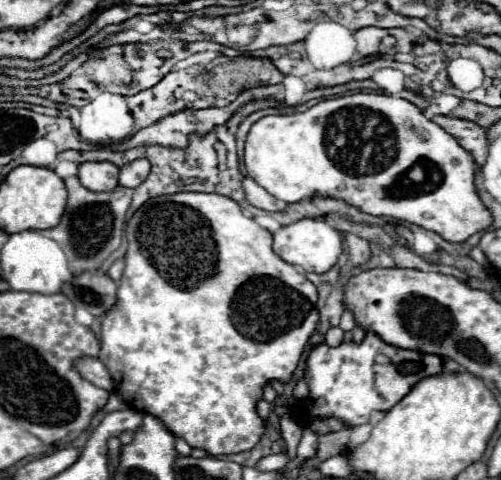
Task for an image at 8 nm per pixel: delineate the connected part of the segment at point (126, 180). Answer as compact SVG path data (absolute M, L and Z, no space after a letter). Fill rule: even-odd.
M135 159L133 163L127 163L125 167L121 167L119 183L123 187L133 187L135 189L137 185L141 185L147 179L149 171L151 171L149 159Z

